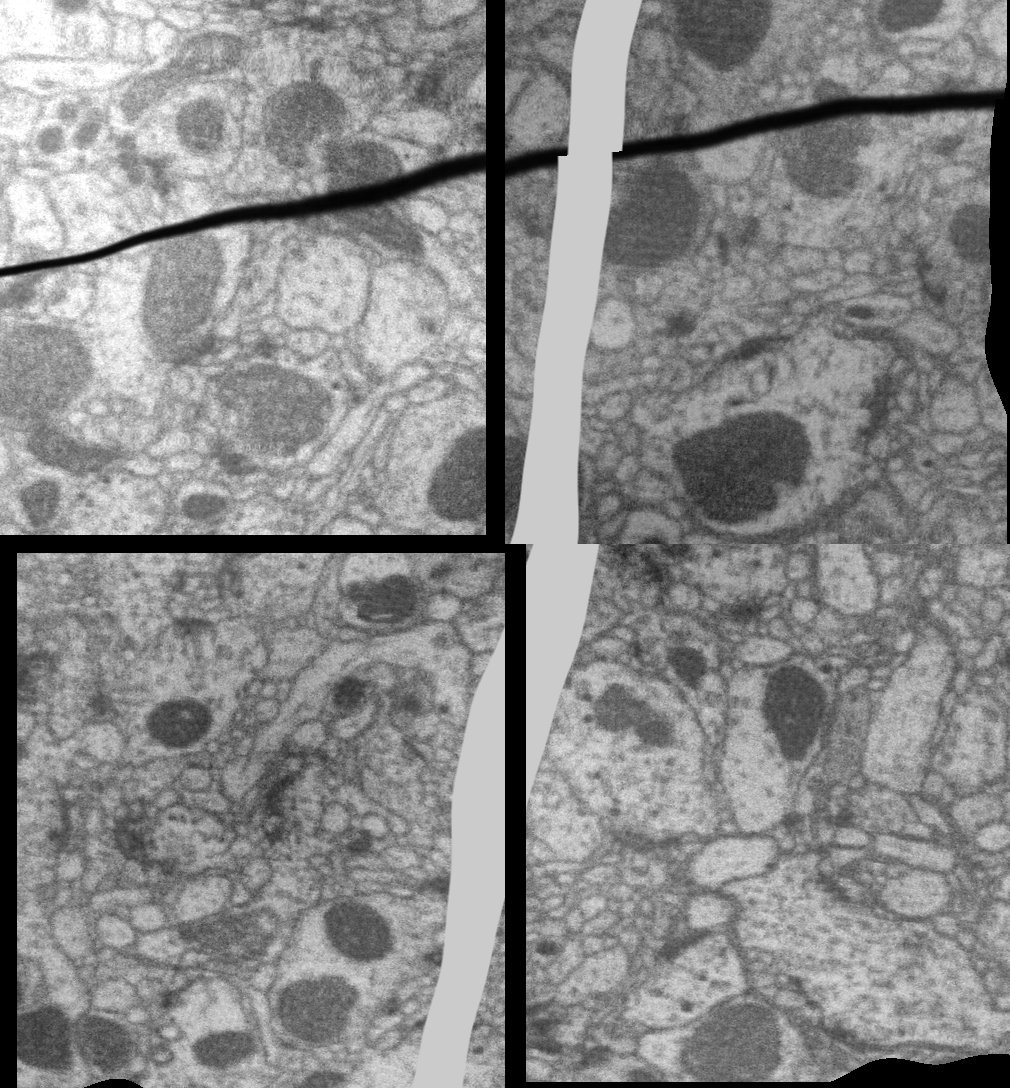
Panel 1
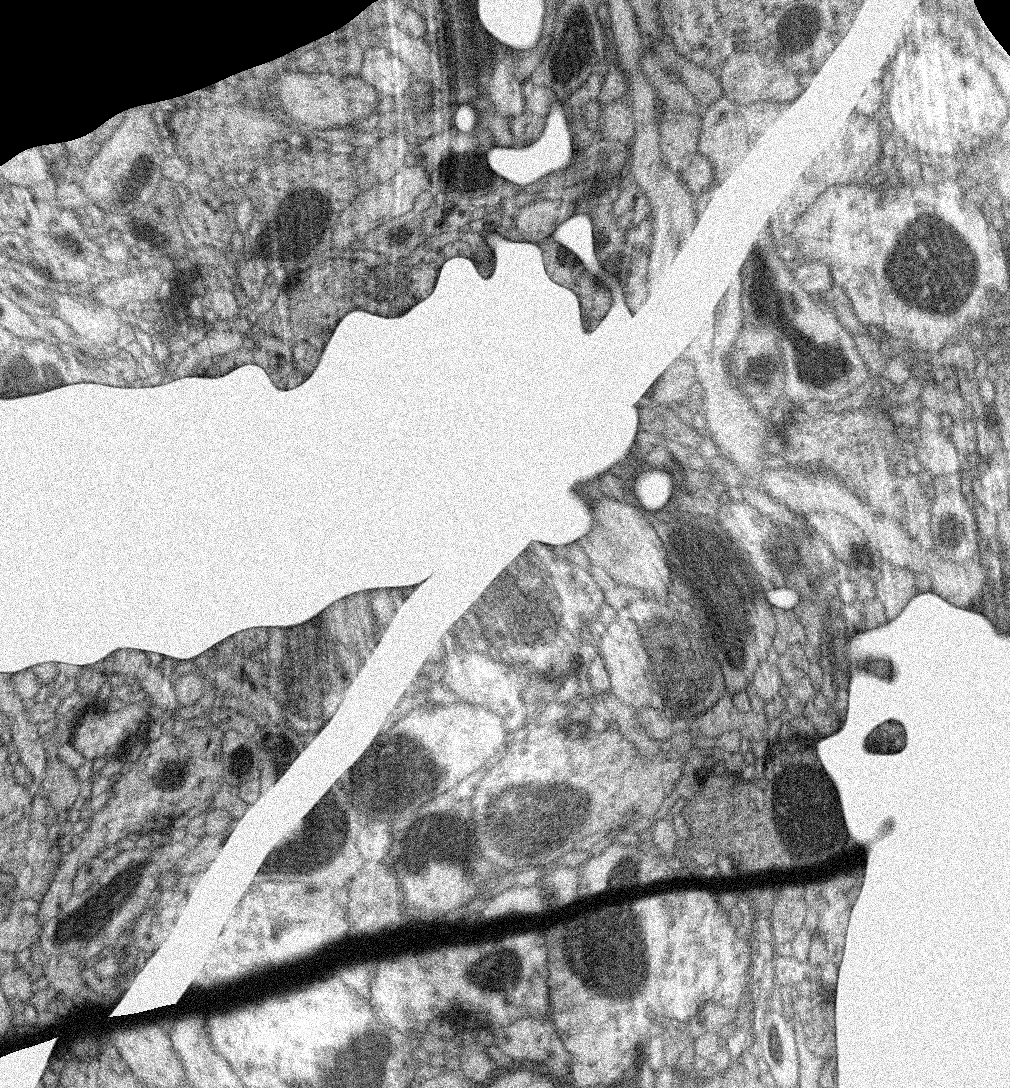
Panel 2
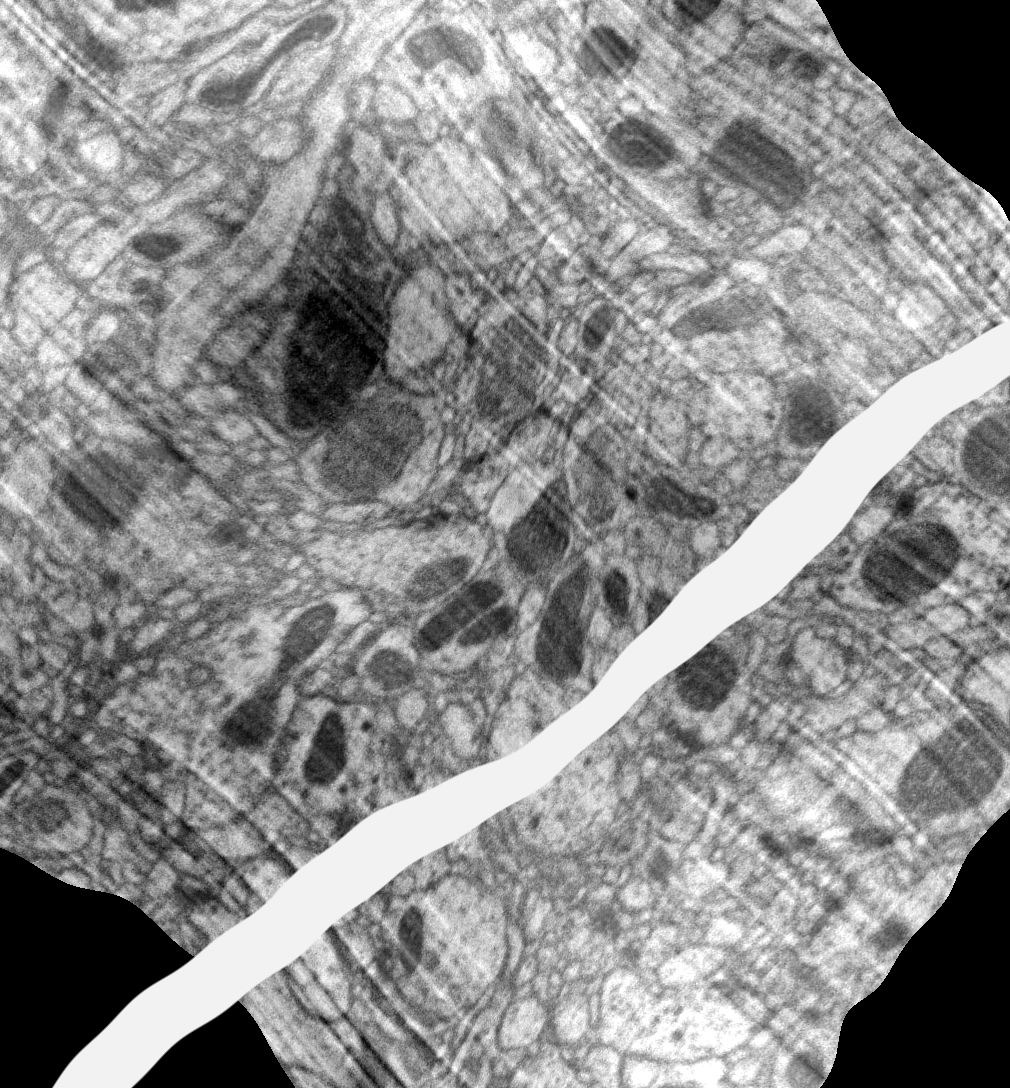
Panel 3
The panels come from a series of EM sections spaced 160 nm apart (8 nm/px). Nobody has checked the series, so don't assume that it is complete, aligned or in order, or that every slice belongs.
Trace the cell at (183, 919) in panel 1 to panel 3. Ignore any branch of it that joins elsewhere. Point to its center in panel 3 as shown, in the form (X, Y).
(904, 637)

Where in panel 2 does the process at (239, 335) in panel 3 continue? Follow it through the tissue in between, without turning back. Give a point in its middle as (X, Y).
(787, 623)

